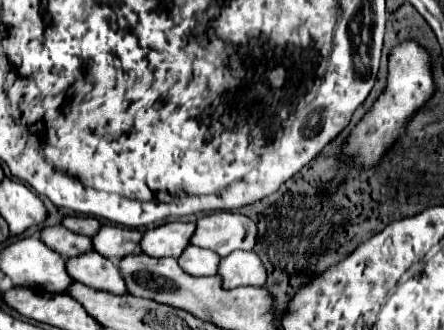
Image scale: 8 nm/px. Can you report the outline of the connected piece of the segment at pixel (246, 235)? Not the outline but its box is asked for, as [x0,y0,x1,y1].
[191,211,257,257]

